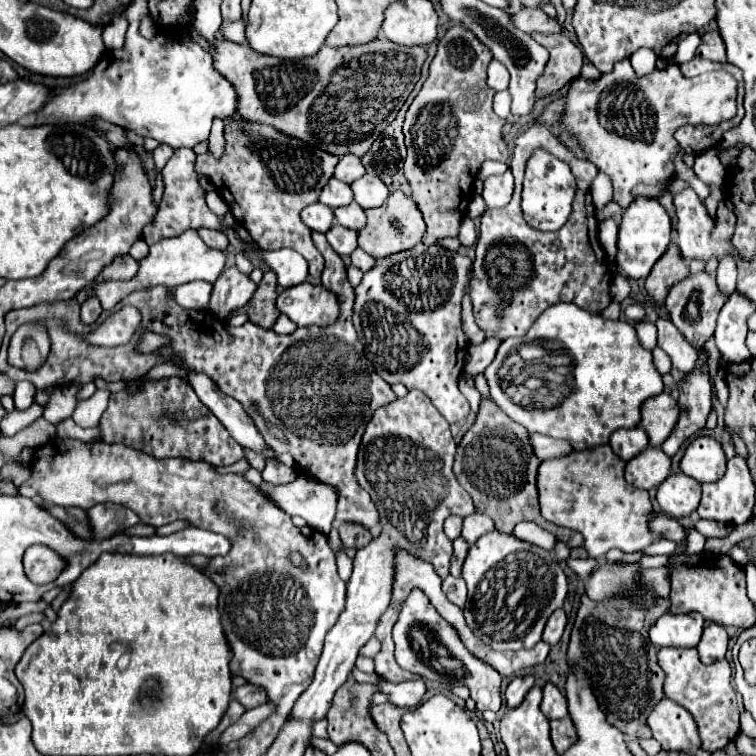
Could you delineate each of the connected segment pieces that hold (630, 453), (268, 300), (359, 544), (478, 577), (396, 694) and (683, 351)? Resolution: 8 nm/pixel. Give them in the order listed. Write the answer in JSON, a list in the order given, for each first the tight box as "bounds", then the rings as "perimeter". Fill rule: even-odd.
[{"bounds":[610,426,648,462],"perimeter":[[[636,426],[630,430],[616,430],[610,436],[610,446],[622,460],[628,462],[648,448],[648,436],[642,426]]]},{"bounds":[236,270,280,330],"perimeter":[[[272,270],[264,272],[252,300],[236,310],[236,312],[242,312],[242,314],[248,314],[250,320],[260,326],[260,328],[266,328],[270,330],[272,324],[276,324],[280,312],[276,308],[276,298],[278,298],[278,292],[276,292],[276,274]]]},{"bounds":[340,524,372,548],"perimeter":[[[342,524],[340,526],[340,540],[342,540],[344,548],[364,548],[372,540],[372,534],[368,534],[368,530],[362,526]]]},{"bounds":[462,530,568,650],"perimeter":[[[492,530],[480,536],[468,550],[462,578],[468,584],[464,618],[468,628],[494,650],[534,648],[542,640],[542,630],[550,614],[562,608],[568,594],[568,580],[556,558],[512,534]],[[516,556],[514,560],[508,560]]]},{"bounds":[352,668,426,708],"perimeter":[[[358,668],[352,670],[352,676],[356,680],[360,680],[360,683],[378,685],[379,692],[387,695],[389,702],[399,707],[412,708],[418,706],[422,702],[424,692],[426,692],[424,680],[420,680],[420,678],[393,684],[379,678],[376,674],[364,674]]]},{"bounds":[655,318,698,374],"perimeter":[[[658,318],[655,325],[657,345],[672,358],[672,364],[676,366],[676,370],[680,370],[682,374],[694,372],[696,362],[698,362],[696,348],[692,348],[684,340],[684,336],[678,332],[678,328],[670,320]]]}]

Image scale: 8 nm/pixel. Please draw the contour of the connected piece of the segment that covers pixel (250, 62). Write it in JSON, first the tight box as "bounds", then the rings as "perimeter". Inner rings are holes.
{"bounds":[214,38,428,156],"perimeter":[[[376,38],[362,46],[322,46],[318,54],[302,60],[278,60],[272,56],[262,56],[254,52],[248,44],[240,46],[230,40],[216,42],[214,64],[220,74],[232,82],[238,96],[238,112],[260,124],[272,124],[288,136],[296,136],[304,142],[320,146],[336,156],[356,154],[364,156],[372,142],[384,132],[386,126],[396,118],[398,110],[404,106],[406,98],[414,90],[420,78],[422,64],[428,58],[422,46],[398,46],[386,38]]]}

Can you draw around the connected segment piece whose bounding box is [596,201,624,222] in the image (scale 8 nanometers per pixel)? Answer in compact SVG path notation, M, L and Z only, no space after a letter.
M611 201L603 209L596 210L596 219L602 222L616 215L621 215L623 212L624 211L620 211L618 203Z

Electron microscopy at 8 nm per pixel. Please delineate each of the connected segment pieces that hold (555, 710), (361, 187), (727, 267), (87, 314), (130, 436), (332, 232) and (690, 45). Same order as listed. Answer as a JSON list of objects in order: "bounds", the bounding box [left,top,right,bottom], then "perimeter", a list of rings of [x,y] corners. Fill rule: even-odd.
[{"bounds":[540,682,568,720],"perimeter":[[[550,682],[544,684],[544,700],[542,700],[540,708],[548,720],[564,718],[568,714],[568,702],[566,702],[564,694]]]},{"bounds":[352,174,388,210],"perimeter":[[[364,174],[356,182],[352,182],[352,190],[354,190],[354,200],[364,210],[366,208],[376,208],[376,206],[384,204],[384,200],[388,198],[386,184],[374,174]]]},{"bounds":[716,256,738,294],"perimeter":[[[724,256],[724,260],[718,262],[716,274],[718,274],[718,288],[722,292],[728,292],[728,294],[736,292],[736,276],[738,276],[738,272],[736,272],[734,256]]]},{"bounds":[80,298,102,326],"perimeter":[[[90,298],[88,302],[84,302],[84,308],[80,312],[80,320],[82,320],[82,324],[90,326],[90,324],[94,324],[98,320],[100,314],[102,314],[102,306],[100,306],[98,298]]]},{"bounds":[100,378,244,466],"perimeter":[[[180,378],[146,382],[142,392],[136,396],[126,392],[110,394],[108,408],[100,420],[100,432],[104,442],[120,442],[158,460],[184,458],[204,460],[212,466],[230,466],[244,458],[242,446],[226,432],[220,420],[216,420],[216,416],[200,404],[192,386]]]},{"bounds":[326,222,358,256],"perimeter":[[[338,222],[326,232],[326,238],[328,238],[330,246],[332,246],[340,256],[350,256],[350,254],[358,248],[356,236],[358,236],[356,230],[344,228],[344,226],[338,224]]]},{"bounds":[676,32,700,64],"perimeter":[[[698,32],[692,34],[692,36],[688,36],[688,38],[684,38],[684,40],[678,44],[676,62],[682,64],[682,62],[692,60],[692,58],[694,58],[694,52],[696,52],[696,48],[698,48],[698,44],[700,44],[700,34],[698,34]]]}]

